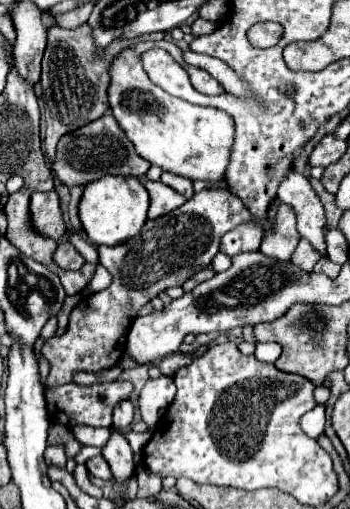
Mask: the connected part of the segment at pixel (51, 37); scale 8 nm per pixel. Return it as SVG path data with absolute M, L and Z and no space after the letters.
M88 23L76 29L64 29L58 25L48 27L48 45L42 59L40 85L44 89L44 117L46 117L46 155L50 163L56 155L56 145L60 137L100 119L108 109L108 55L106 49L98 57L96 45L92 41L92 27Z

